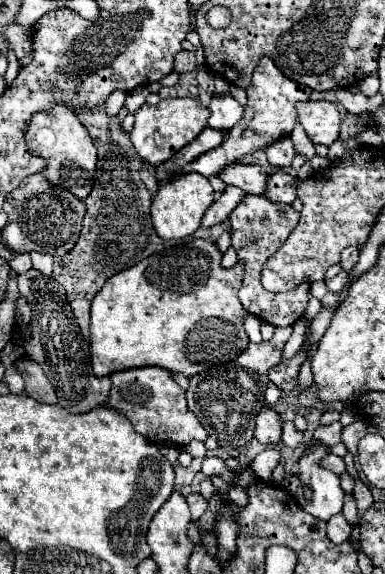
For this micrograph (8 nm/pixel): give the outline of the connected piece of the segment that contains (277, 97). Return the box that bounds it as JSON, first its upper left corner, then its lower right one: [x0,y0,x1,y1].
[183,56,311,176]

